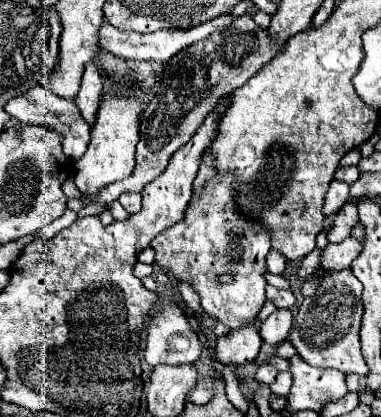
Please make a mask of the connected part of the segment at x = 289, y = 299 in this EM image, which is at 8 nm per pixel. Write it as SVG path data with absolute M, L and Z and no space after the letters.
M266 286L266 298L276 306L276 308L292 308L296 304L296 298L290 290L278 290L274 286Z

